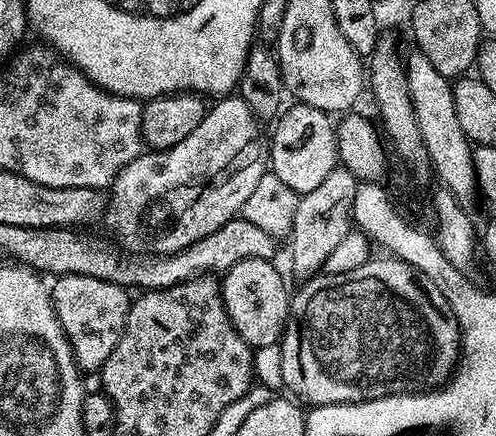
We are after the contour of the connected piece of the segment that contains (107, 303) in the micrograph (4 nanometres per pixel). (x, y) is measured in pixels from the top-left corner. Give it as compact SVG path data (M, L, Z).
M85 274L60 276L50 285L51 299L55 302L55 313L67 335L67 341L75 355L75 363L84 373L98 373L103 363L113 354L113 346L125 330L129 318L132 293L119 284L105 282Z

